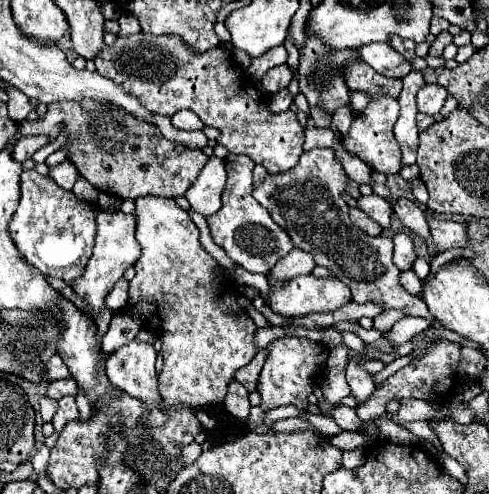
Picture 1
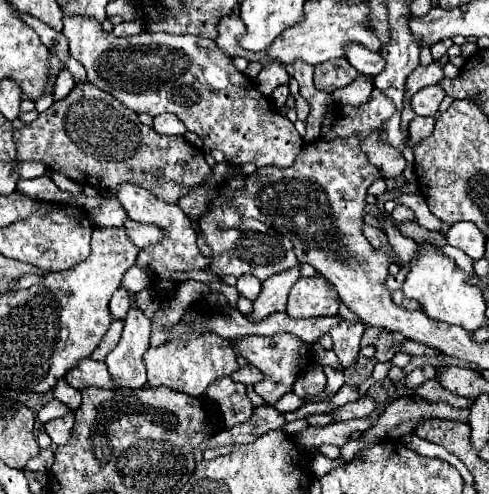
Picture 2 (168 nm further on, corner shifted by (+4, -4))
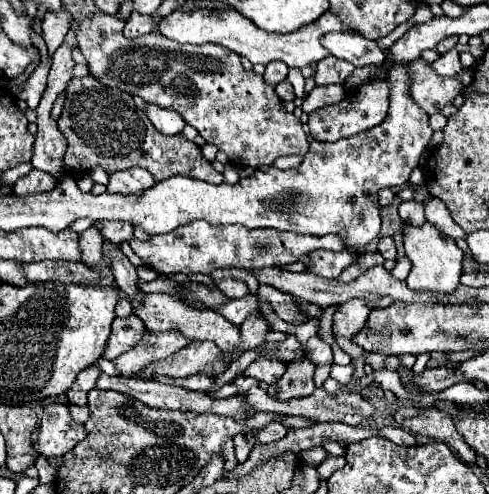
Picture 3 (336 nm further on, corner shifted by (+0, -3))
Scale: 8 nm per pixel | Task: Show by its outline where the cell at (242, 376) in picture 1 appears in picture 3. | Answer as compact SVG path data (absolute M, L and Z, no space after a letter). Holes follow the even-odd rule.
M257 357L245 371L247 377L253 377L263 383L277 383L283 373L285 373L285 363L265 359L265 357Z

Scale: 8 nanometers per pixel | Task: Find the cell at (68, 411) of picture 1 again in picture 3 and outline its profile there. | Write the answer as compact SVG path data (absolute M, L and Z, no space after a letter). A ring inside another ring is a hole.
M53 403L45 407L35 447L45 457L61 457L83 441L85 435L83 425L71 419L67 405Z

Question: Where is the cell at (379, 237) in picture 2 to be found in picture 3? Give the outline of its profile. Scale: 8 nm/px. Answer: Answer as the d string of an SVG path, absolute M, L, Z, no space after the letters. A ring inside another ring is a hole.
M381 237L379 241L379 253L385 257L385 259L397 259L397 249L395 249L395 243L391 237Z

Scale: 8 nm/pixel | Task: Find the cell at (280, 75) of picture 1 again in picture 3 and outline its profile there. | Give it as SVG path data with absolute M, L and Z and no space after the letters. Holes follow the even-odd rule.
M271 61L271 63L267 65L265 73L263 73L263 79L265 79L265 83L271 83L271 85L275 87L277 83L281 83L281 81L287 79L287 73L289 73L289 67L287 67L285 63L281 63L281 61Z

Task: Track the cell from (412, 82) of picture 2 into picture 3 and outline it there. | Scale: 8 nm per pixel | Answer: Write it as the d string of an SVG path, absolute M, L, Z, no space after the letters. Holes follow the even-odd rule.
M457 49L453 51L447 51L445 55L441 55L437 61L431 63L431 69L437 73L437 75L447 75L447 77L453 77L457 75L459 71L463 71L461 63L459 63L459 53Z

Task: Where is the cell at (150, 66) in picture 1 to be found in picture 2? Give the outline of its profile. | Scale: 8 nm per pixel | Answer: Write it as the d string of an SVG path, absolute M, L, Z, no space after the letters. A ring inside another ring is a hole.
M63 16L63 30L69 40L69 52L75 60L79 60L87 70L87 80L101 90L107 90L117 100L121 100L127 108L135 110L137 114L175 114L189 132L195 132L205 146L211 150L217 148L225 154L231 166L241 166L251 162L255 166L277 166L289 168L293 166L297 154L303 148L303 140L295 126L289 122L287 116L275 114L275 108L267 98L257 92L253 80L241 74L231 56L225 56L221 48L209 38L203 36L175 36L165 32L141 32L133 38L117 38L113 32L105 32L99 20L91 16Z

